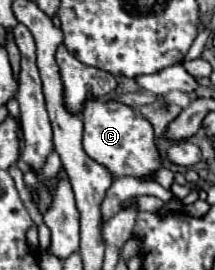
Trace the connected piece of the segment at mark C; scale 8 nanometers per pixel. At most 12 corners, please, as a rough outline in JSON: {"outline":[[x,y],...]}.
{"outline":[[136,107],[82,109],[84,151],[114,179],[154,179],[162,157]]}

